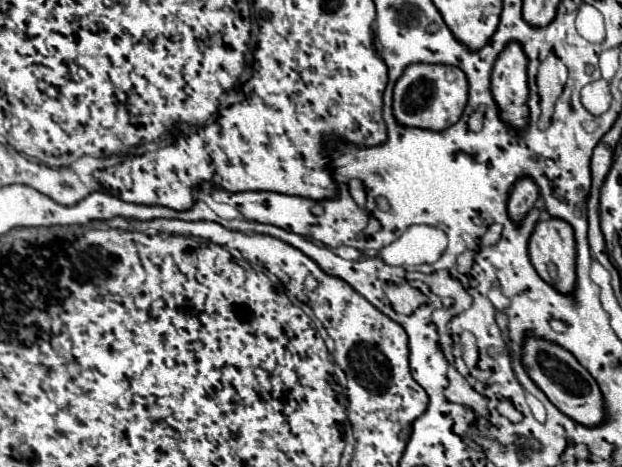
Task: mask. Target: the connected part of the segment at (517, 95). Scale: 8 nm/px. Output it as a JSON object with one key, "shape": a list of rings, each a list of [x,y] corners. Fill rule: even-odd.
{"shape":[[[510,42],[492,68],[492,96],[500,106],[502,120],[512,128],[524,128],[528,122],[526,68],[528,58],[518,42]]]}

